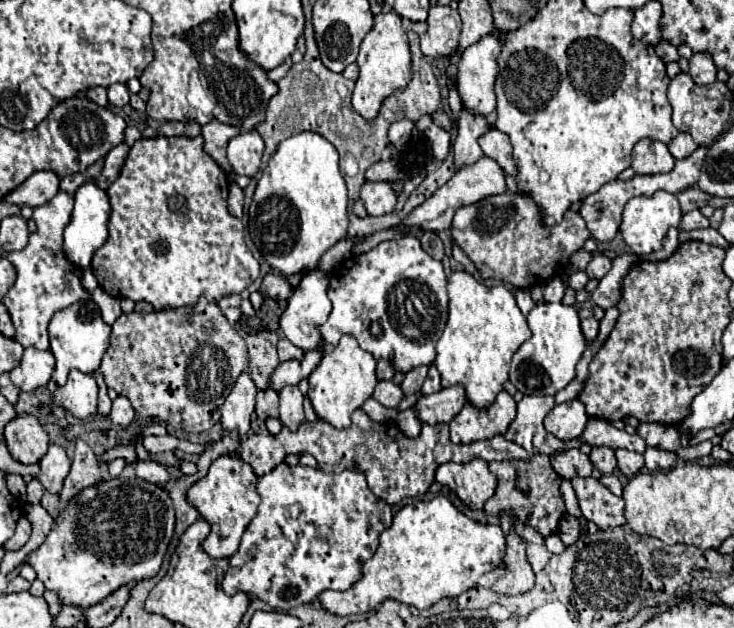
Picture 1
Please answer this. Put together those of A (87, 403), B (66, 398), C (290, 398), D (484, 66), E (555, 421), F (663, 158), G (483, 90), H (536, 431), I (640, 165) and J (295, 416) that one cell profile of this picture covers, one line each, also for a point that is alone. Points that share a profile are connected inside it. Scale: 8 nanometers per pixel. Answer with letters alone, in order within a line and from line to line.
A B
C J
D G
E
F I
H

